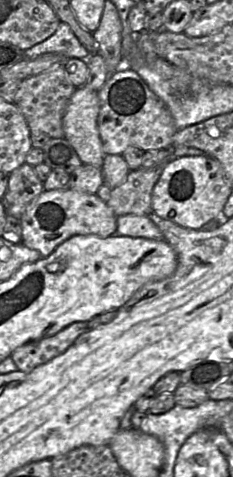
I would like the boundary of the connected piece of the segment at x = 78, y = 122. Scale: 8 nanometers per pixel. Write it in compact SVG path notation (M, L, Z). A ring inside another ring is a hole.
M78 88L69 100L63 117L64 138L76 150L83 164L102 168L105 153L97 119L100 110L98 91Z

